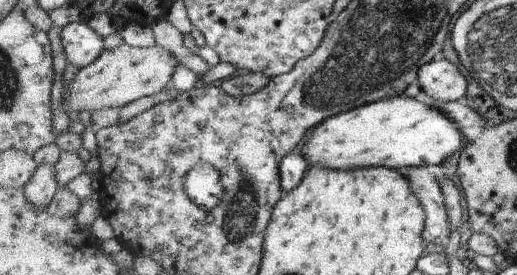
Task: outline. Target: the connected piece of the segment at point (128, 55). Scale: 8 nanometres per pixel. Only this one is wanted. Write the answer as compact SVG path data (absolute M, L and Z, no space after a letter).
M125 42L116 49L105 50L97 62L79 71L64 95L64 109L78 113L83 110L94 113L105 107L122 109L143 97L166 90L180 65L179 60L164 46L134 47Z

